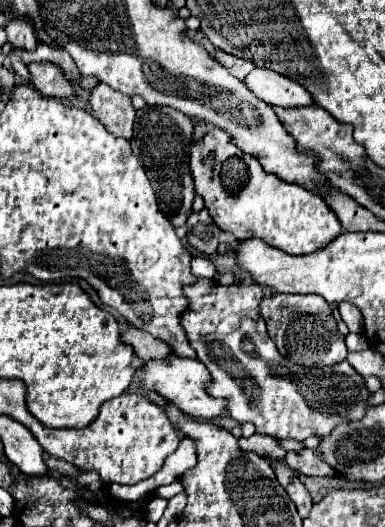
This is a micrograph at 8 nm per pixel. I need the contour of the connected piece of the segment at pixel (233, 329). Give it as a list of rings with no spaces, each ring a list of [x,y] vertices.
[[[199,279],[193,287],[185,287],[189,299],[189,311],[181,317],[191,347],[197,351],[197,359],[207,367],[211,381],[207,393],[211,397],[227,399],[229,415],[239,423],[253,423],[257,433],[271,435],[275,439],[297,439],[329,435],[337,423],[357,421],[365,415],[369,391],[363,377],[347,363],[341,361],[331,367],[301,367],[285,359],[273,339],[267,333],[265,319],[259,313],[263,289],[259,285],[231,285],[223,287],[213,279]]]

